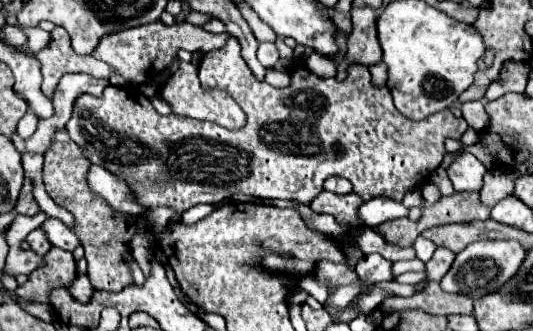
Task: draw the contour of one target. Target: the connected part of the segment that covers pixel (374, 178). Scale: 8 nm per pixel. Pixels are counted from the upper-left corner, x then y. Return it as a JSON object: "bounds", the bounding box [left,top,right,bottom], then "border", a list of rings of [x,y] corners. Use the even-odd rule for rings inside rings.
{"bounds":[66,37,468,223],"border":[[[230,37],[222,49],[210,51],[202,57],[200,83],[206,91],[226,91],[240,103],[242,111],[246,113],[246,127],[242,131],[228,131],[216,123],[196,121],[174,113],[160,115],[140,91],[114,85],[108,85],[100,97],[90,93],[80,95],[74,103],[72,117],[66,123],[66,131],[80,145],[88,161],[98,163],[112,175],[124,179],[130,187],[130,193],[144,209],[174,209],[176,215],[170,219],[170,223],[174,223],[174,219],[180,219],[186,209],[198,203],[216,205],[238,193],[268,199],[298,199],[302,203],[310,203],[322,191],[322,183],[332,175],[350,179],[354,193],[358,193],[364,201],[374,197],[402,201],[408,191],[416,189],[416,183],[418,187],[424,185],[426,177],[430,177],[430,173],[440,165],[446,151],[444,139],[462,137],[462,133],[468,129],[466,121],[462,117],[454,117],[448,109],[422,121],[412,121],[400,115],[400,111],[394,107],[388,87],[374,87],[370,83],[368,67],[360,63],[352,63],[352,67],[348,67],[344,81],[338,81],[336,77],[318,77],[302,61],[296,61],[288,75],[290,85],[284,89],[276,89],[264,81],[258,81],[240,55],[240,41]]]}

